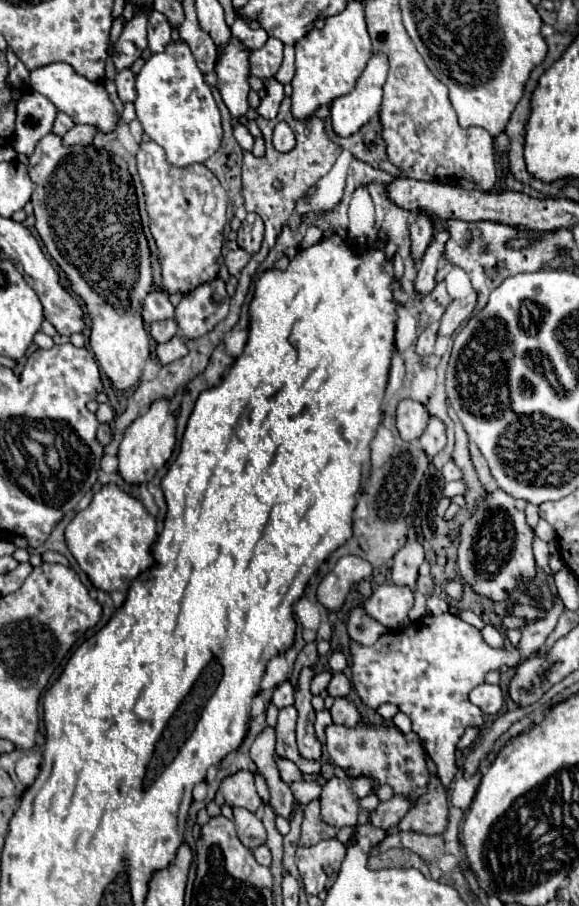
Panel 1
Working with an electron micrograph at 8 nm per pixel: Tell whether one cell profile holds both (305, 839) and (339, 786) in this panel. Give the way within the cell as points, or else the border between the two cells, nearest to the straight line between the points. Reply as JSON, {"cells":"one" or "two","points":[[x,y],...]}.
{"cells":"two","points":[[319,799],[321,805],[322,821],[324,821],[324,823],[327,823],[328,825],[331,825],[332,827],[339,828]]}

